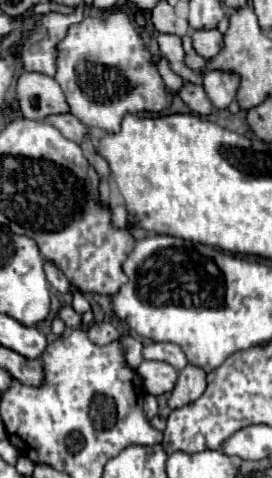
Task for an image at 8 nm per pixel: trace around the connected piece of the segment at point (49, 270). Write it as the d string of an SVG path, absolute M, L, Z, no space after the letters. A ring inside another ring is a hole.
M44 262L44 272L46 272L46 278L48 282L52 284L52 288L56 288L60 294L68 294L70 292L70 282L68 278L50 262Z

